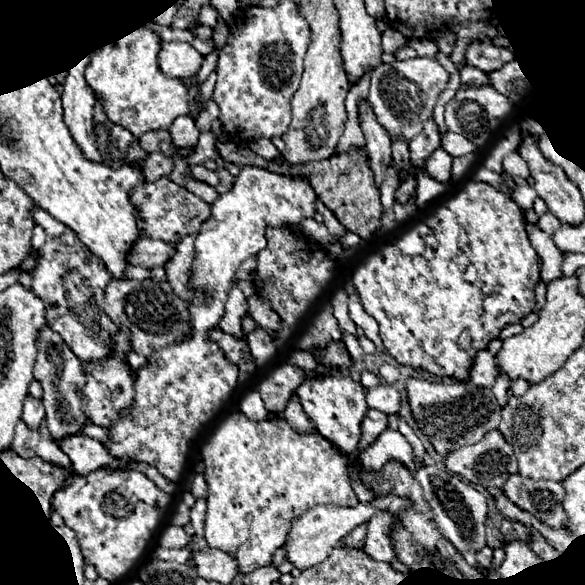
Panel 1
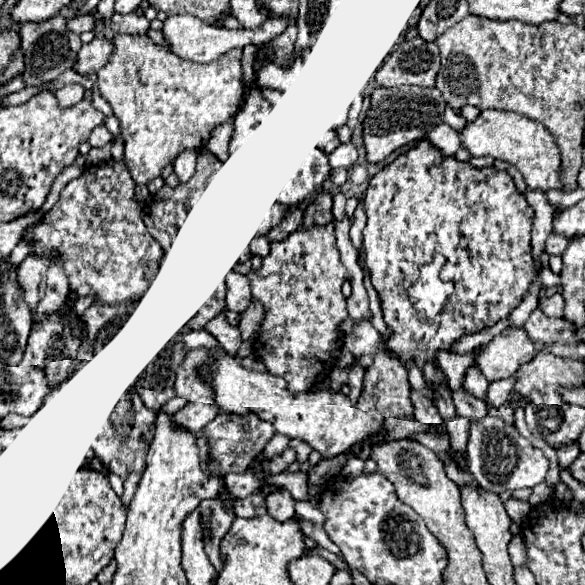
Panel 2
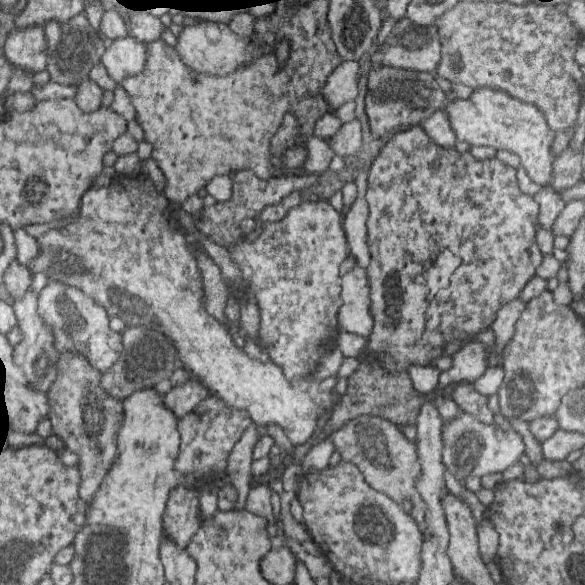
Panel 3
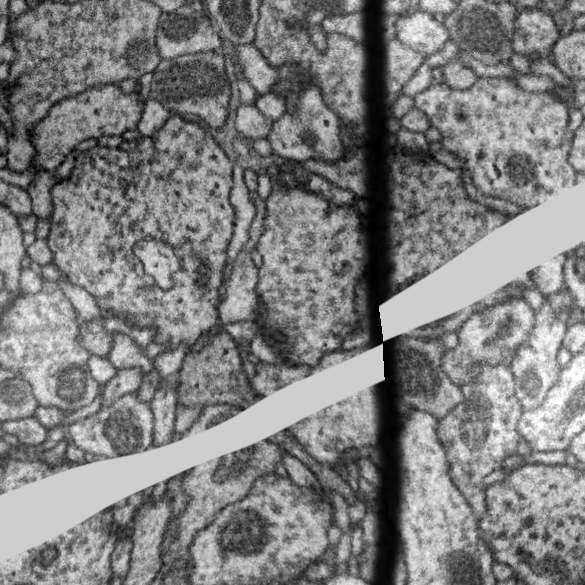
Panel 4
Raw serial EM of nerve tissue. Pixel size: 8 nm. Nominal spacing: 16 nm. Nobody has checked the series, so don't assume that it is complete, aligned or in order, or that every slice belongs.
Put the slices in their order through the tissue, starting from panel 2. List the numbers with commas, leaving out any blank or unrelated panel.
2, 1, 4, 3

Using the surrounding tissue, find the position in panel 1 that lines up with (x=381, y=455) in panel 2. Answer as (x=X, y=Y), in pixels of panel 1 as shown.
(x=294, y=151)

